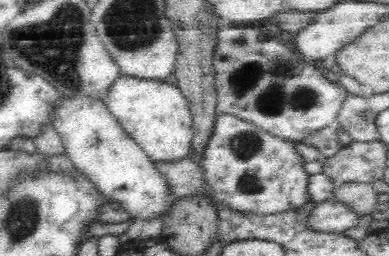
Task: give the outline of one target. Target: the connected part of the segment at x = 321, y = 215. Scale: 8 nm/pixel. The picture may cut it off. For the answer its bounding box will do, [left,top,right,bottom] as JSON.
[307,199,359,234]

